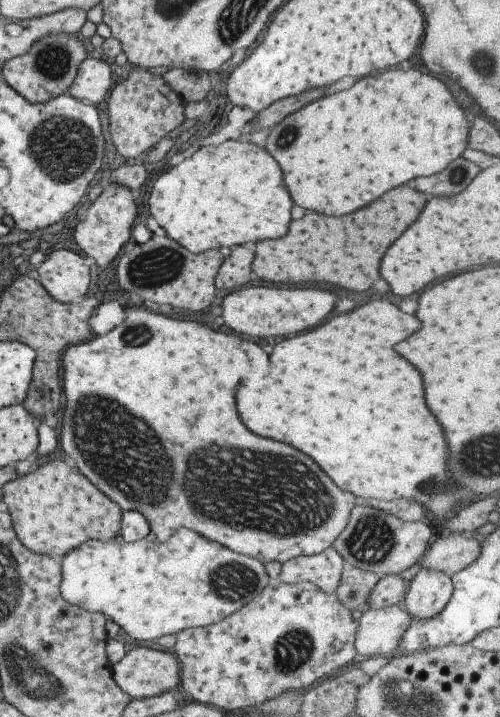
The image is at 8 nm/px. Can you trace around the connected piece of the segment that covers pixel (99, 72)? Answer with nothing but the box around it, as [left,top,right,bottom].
[69,56,110,107]

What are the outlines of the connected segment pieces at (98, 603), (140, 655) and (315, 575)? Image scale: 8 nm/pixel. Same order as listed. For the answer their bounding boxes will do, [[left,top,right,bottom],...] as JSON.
[[58,528,269,642],[111,647,180,699],[277,547,346,594]]

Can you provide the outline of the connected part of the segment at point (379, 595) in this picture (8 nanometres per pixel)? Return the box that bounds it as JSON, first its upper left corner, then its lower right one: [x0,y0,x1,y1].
[366,575,407,609]

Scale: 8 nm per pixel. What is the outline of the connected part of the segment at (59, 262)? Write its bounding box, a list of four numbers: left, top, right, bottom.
[36,249,91,303]

